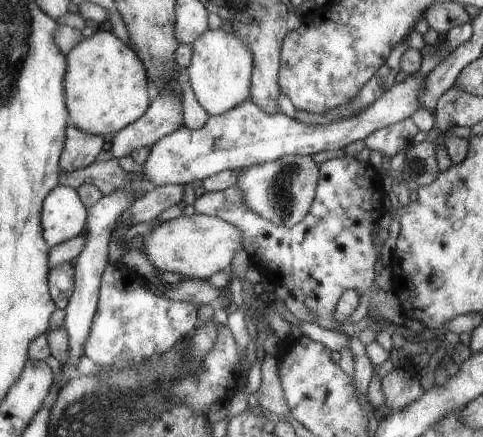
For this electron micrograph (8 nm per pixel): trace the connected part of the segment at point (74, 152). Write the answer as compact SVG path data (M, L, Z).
M67 127L65 136L59 160L61 172L80 170L106 157L109 138L88 134L76 127Z

